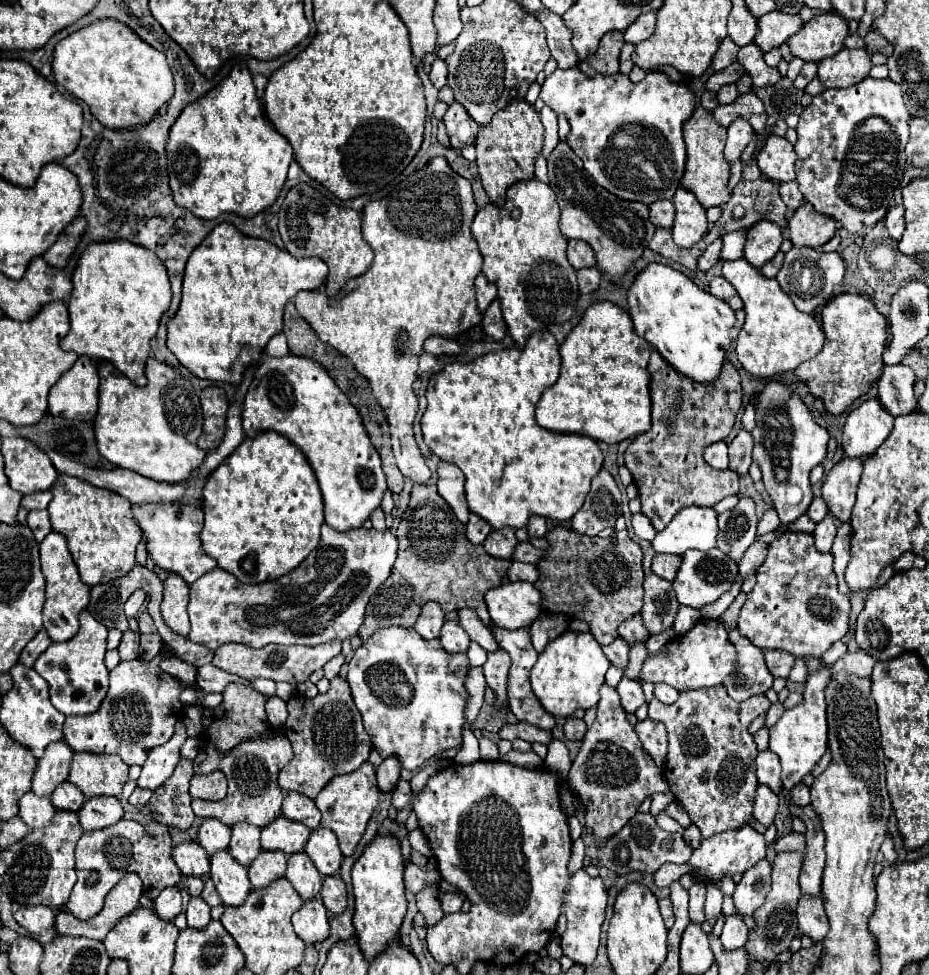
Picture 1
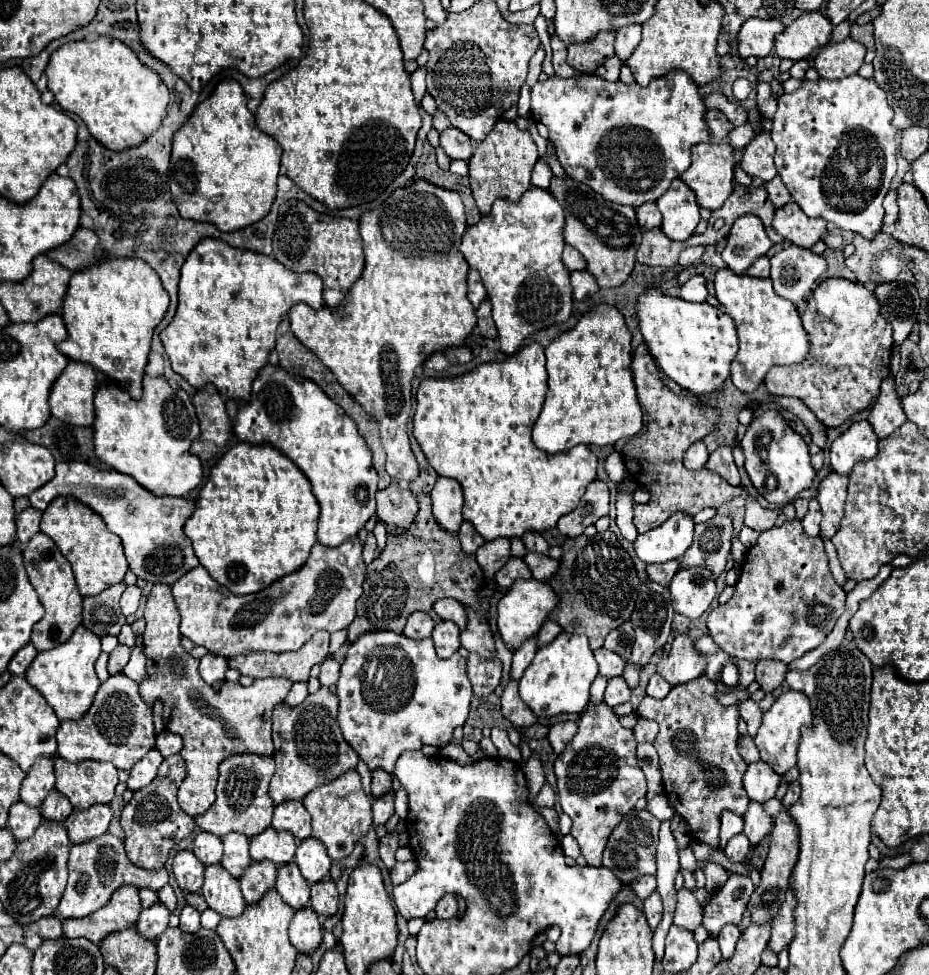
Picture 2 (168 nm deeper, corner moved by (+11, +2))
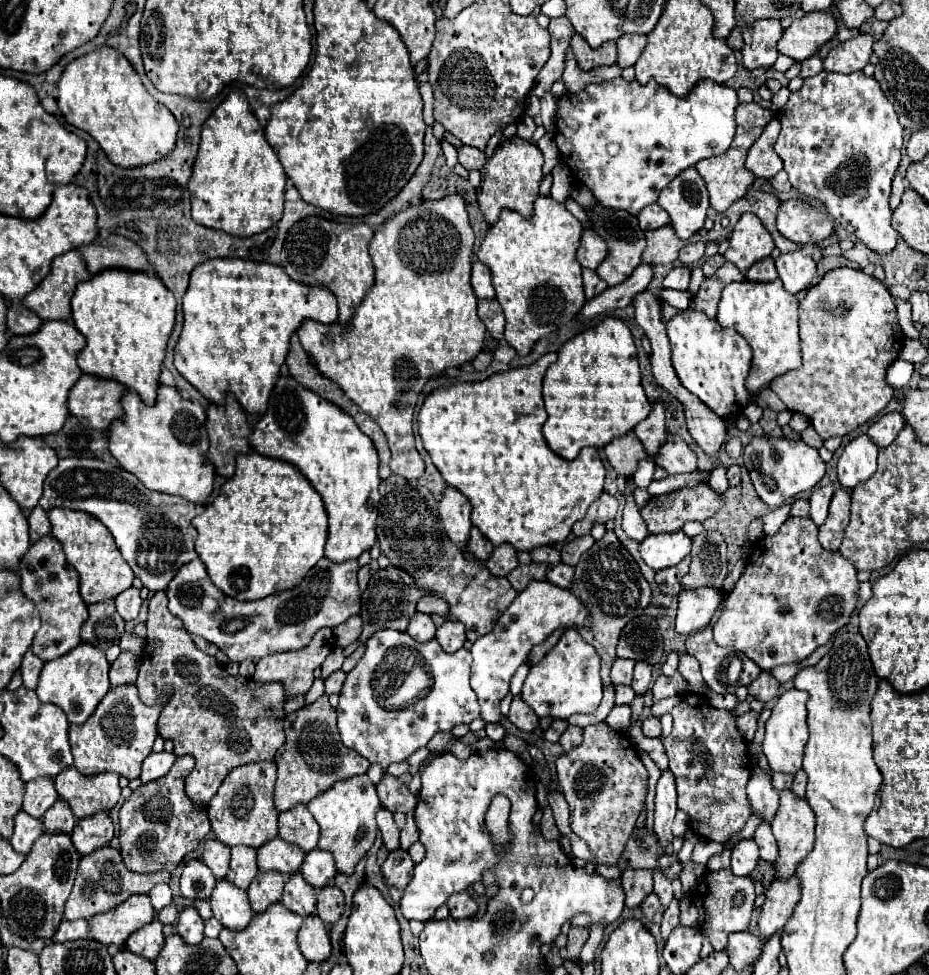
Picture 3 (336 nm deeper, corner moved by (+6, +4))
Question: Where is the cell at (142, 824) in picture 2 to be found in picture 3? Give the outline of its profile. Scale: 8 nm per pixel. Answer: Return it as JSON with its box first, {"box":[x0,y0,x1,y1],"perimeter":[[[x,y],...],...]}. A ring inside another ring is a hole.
{"box":[120,756,210,874],"perimeter":[[[192,756],[176,758],[170,772],[158,780],[142,784],[120,808],[120,852],[124,864],[138,874],[166,870],[172,872],[182,858],[196,850],[200,840],[210,832],[206,806],[194,806],[184,792],[184,780],[194,768]]]}

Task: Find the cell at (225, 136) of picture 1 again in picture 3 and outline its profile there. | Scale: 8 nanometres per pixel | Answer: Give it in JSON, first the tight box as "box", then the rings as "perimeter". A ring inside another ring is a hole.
{"box":[188,92,284,238],"perimeter":[[[242,92],[230,96],[214,110],[202,128],[194,172],[188,182],[194,222],[248,238],[274,226],[284,214],[284,168],[264,136]]]}

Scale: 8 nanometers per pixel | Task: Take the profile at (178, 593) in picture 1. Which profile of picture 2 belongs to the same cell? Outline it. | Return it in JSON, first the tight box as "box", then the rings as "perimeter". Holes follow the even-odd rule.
{"box":[139,584,293,816],"perimeter":[[[155,584],[151,588],[145,606],[145,620],[147,628],[143,634],[143,642],[149,682],[143,682],[139,686],[141,696],[149,704],[153,704],[155,700],[163,700],[165,728],[183,736],[181,756],[185,760],[187,776],[179,786],[177,800],[183,812],[195,816],[199,812],[205,812],[215,802],[217,768],[227,756],[241,752],[261,756],[273,754],[271,710],[275,704],[287,698],[293,684],[285,678],[265,678],[255,680],[249,688],[229,681],[225,681],[218,691],[207,686],[197,672],[199,660],[189,656],[179,644],[181,618],[173,600],[171,586],[167,584]]]}

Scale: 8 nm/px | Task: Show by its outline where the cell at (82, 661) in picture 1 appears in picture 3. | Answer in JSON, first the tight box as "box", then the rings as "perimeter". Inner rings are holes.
{"box":[36,642,110,724],"perimeter":[[[82,642],[68,654],[44,664],[36,694],[42,702],[52,702],[52,704],[60,706],[64,710],[64,714],[68,716],[70,724],[84,724],[92,716],[92,712],[96,710],[100,700],[106,696],[106,692],[110,690],[108,668],[110,668],[110,664],[108,664],[104,652]]]}

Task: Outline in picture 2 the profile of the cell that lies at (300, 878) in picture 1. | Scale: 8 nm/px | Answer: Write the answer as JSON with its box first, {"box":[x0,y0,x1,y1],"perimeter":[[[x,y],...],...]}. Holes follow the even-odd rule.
{"box":[277,864,309,910],"perimeter":[[[283,864],[277,872],[277,892],[295,910],[309,904],[309,882],[301,876],[297,864]]]}

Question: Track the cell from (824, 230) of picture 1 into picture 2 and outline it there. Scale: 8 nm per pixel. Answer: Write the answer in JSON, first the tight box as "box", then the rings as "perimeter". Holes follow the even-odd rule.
{"box":[773,202,827,248],"perimeter":[[[787,202],[775,212],[773,218],[773,228],[777,230],[777,234],[801,248],[811,248],[817,240],[821,240],[825,226],[827,224],[823,218],[805,216],[795,202]]]}

